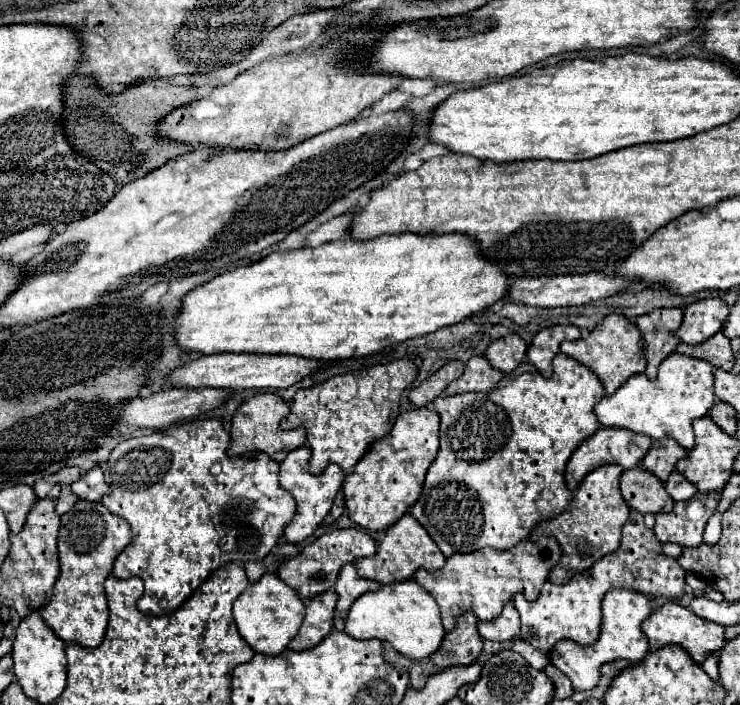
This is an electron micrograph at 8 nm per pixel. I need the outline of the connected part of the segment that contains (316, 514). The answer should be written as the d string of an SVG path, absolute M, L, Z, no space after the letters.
M299 447L295 451L291 451L291 455L285 457L285 461L281 463L281 471L279 471L279 479L281 479L281 485L295 497L297 501L297 513L295 517L291 519L291 523L285 527L283 531L283 537L289 541L289 543L301 543L305 541L307 537L313 535L313 531L321 525L321 521L325 519L325 515L331 511L333 507L333 499L335 495L339 493L341 485L343 485L343 479L345 479L345 473L343 469L339 469L337 465L329 465L321 475L311 475L309 473L309 459L311 459L311 451L309 447Z

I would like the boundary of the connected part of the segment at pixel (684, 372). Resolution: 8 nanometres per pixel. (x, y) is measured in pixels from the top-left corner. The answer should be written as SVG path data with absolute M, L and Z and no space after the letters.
M673 353L661 363L657 381L649 381L645 373L633 375L623 387L619 387L619 391L615 391L615 395L605 395L595 405L595 415L603 427L623 427L651 439L671 437L689 451L695 443L691 421L695 417L707 417L713 405L715 393L711 363Z

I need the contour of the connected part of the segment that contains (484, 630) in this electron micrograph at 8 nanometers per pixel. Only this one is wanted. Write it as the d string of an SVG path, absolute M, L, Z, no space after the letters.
M509 601L503 613L491 621L479 621L479 633L489 641L511 641L519 635L519 613Z

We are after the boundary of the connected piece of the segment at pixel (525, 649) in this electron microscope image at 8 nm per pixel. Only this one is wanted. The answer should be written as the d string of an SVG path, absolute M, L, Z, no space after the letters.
M521 639L513 641L513 649L519 651L525 657L525 661L535 669L545 669L549 665L549 655L545 651L535 651L529 643L525 643Z

